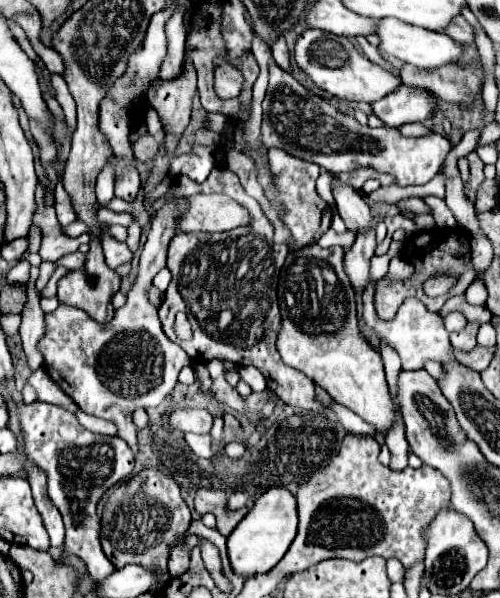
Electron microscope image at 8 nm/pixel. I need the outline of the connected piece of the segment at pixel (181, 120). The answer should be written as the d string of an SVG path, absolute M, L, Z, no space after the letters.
M189 60L189 74L185 78L175 78L173 82L161 82L149 106L153 106L163 122L165 130L165 152L175 154L181 134L185 132L191 118L193 96L197 94L197 74Z

